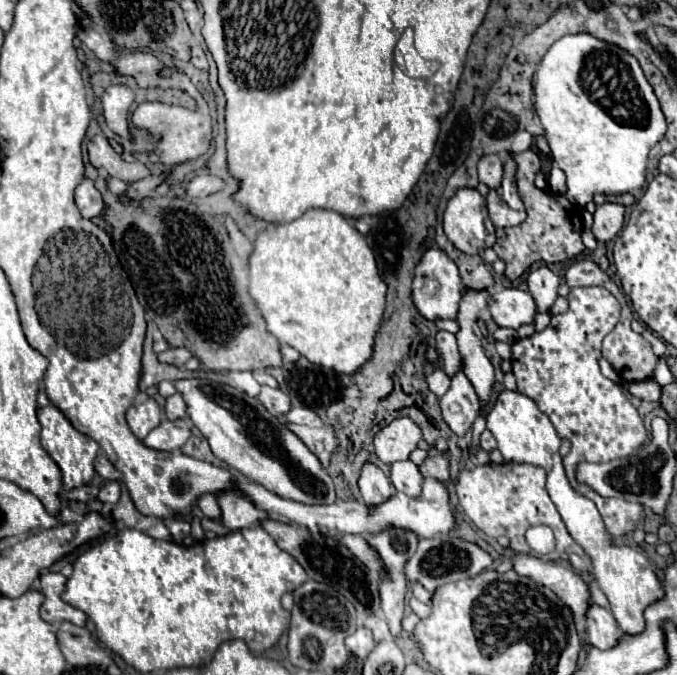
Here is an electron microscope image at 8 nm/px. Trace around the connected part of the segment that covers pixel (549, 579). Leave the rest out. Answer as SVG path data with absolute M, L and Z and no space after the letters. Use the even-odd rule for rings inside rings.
M517 554L513 558L513 568L517 574L533 578L535 582L551 588L573 610L575 616L585 616L591 604L591 596L587 582L583 582L577 572L527 554Z

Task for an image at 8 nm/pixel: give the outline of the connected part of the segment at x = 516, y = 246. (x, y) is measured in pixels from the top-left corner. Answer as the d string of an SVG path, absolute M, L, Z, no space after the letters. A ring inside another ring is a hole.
M527 150L513 156L513 160L517 164L515 184L523 204L527 206L527 218L519 226L497 230L497 244L493 246L497 256L507 264L505 276L509 280L521 278L533 262L555 264L555 262L563 262L573 256L579 256L585 250L581 240L581 232L583 232L581 210L573 206L565 196L547 194L533 184L533 176L537 174L537 152Z

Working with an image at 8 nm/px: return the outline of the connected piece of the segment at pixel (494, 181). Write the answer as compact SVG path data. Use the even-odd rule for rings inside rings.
M483 156L479 160L479 182L487 184L491 190L499 188L503 180L503 162L499 156Z

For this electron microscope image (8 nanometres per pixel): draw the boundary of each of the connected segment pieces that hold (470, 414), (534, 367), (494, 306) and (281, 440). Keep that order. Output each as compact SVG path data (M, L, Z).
M459 370L453 380L457 380L457 382L453 382L451 390L439 400L439 406L445 416L447 426L453 430L453 434L465 436L473 428L473 422L477 418L479 398L477 398L471 382L463 374L463 370Z
M599 286L571 288L567 299L569 310L565 314L553 314L543 332L535 332L513 344L513 374L517 378L517 390L529 396L549 416L561 438L571 442L571 452L563 460L571 486L597 504L607 532L619 538L637 528L643 506L623 498L601 498L591 486L577 482L575 472L579 462L609 462L637 454L647 440L647 430L637 408L627 400L621 386L605 378L599 370L601 340L619 322L621 308L609 290Z
M505 288L495 292L489 300L489 310L497 326L503 328L519 328L523 324L533 324L537 314L537 306L529 292L519 288Z
M199 378L179 380L175 382L175 388L185 398L189 418L207 438L211 452L227 466L239 470L249 480L265 486L281 498L291 498L303 504L335 502L333 480L321 466L319 458L257 398L251 398L231 386L221 386L219 382L207 380L205 384L205 380Z

